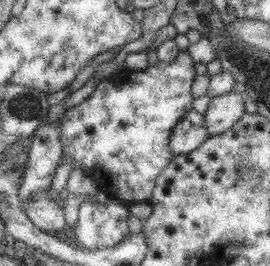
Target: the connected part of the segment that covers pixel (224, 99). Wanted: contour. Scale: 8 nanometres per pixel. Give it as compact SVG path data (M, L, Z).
M227 92L212 97L204 114L205 127L209 135L221 134L235 125L243 115L243 93Z

